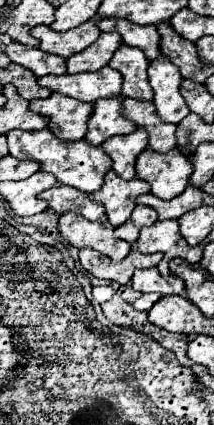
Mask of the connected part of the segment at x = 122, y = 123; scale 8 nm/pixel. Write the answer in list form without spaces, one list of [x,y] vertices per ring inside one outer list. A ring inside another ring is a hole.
[[[121,97],[101,99],[93,105],[93,113],[89,117],[89,133],[85,141],[91,145],[101,145],[113,135],[129,135],[137,127],[121,115]]]

